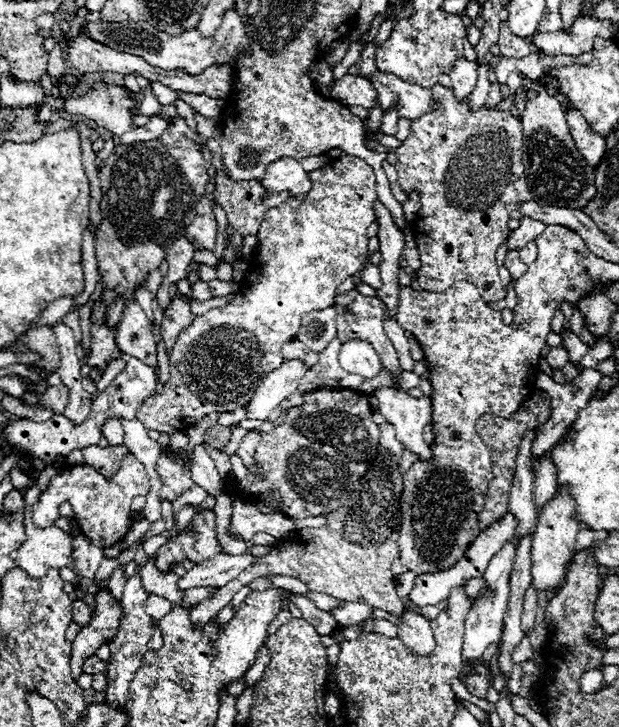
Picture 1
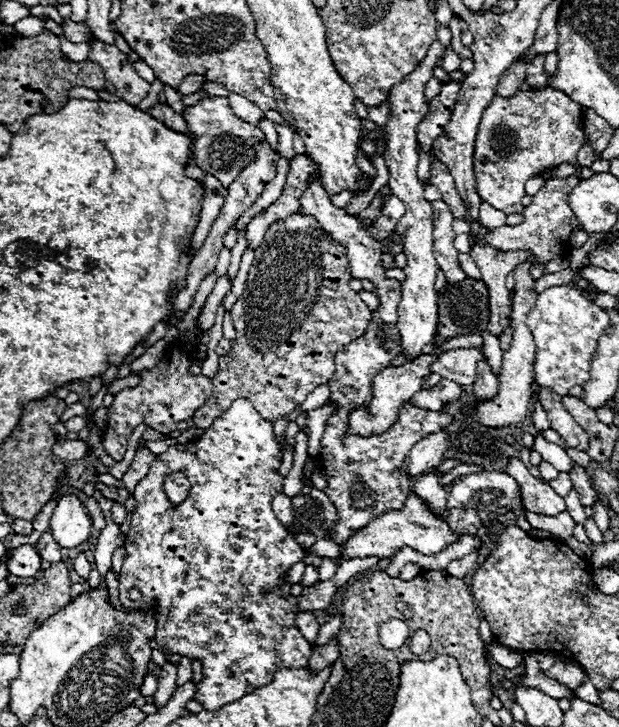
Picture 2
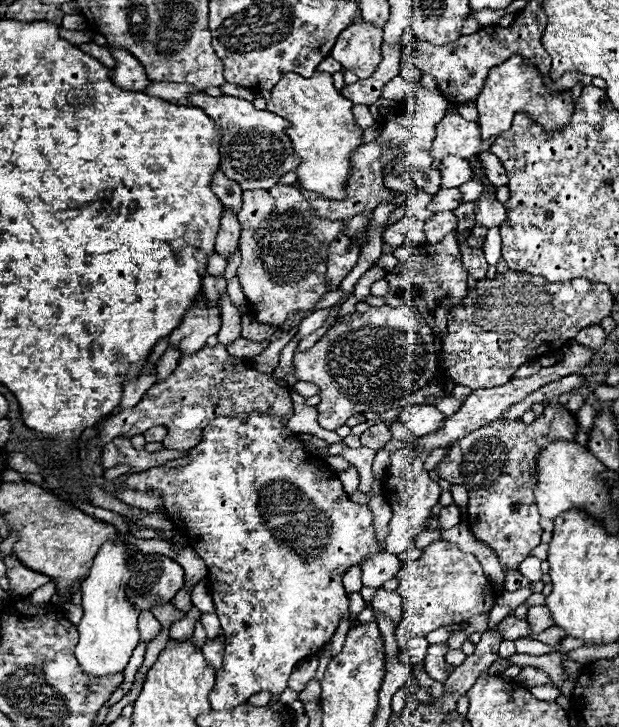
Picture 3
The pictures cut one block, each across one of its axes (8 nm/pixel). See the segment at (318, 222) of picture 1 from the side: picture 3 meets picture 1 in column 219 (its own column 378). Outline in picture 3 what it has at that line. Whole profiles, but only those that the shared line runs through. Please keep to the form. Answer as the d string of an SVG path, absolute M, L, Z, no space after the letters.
M382 306L368 308L366 312L354 312L344 316L334 328L330 328L312 348L304 352L294 352L294 376L300 382L310 382L320 388L318 396L318 424L326 430L336 430L346 424L354 414L364 412L386 412L398 408L402 398L412 396L416 390L424 388L436 372L436 346L432 328L418 316L414 306Z

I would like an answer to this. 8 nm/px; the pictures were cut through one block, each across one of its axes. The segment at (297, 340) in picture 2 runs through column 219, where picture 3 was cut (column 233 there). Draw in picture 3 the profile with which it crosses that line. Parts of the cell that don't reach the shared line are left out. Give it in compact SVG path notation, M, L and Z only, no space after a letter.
M206 346L194 356L182 356L178 368L166 380L154 384L134 408L110 414L96 426L98 444L106 446L114 438L132 438L152 426L166 426L168 434L162 444L170 450L184 452L198 444L203 429L218 416L236 416L254 410L280 420L294 416L294 404L286 402L286 382L274 380L272 374L262 374L244 364L236 364L234 370L226 368L226 364L230 364L230 354L224 346Z

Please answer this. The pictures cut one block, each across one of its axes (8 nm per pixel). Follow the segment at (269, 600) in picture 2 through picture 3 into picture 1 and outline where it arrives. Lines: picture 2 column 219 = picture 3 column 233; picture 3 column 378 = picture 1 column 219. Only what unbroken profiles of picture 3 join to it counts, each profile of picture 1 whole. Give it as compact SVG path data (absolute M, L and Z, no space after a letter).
M200 512L194 516L194 534L182 532L170 538L170 542L156 552L154 562L158 570L170 572L170 566L180 564L186 558L196 564L216 556L218 552L222 552L222 548L216 538L214 512Z

